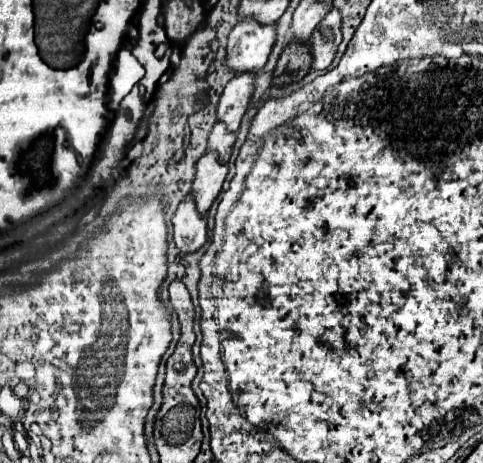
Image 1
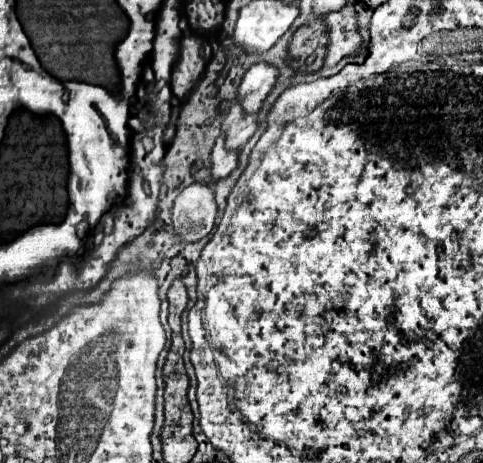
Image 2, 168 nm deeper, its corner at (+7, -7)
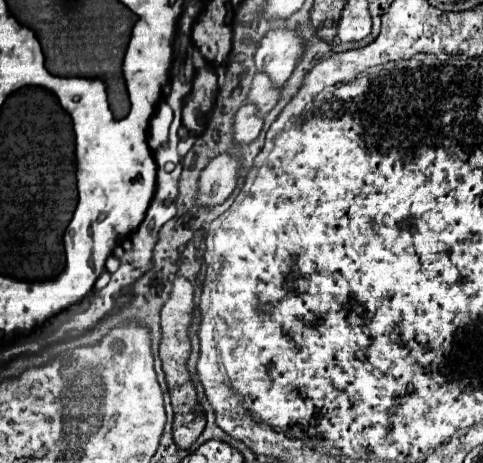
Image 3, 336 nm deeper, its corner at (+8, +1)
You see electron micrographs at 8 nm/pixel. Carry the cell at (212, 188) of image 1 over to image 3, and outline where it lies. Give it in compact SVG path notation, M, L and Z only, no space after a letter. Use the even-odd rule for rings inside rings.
M252 104L240 106L240 110L234 116L234 128L232 128L234 142L250 144L258 138L260 130L262 130L262 118L254 114L254 106Z

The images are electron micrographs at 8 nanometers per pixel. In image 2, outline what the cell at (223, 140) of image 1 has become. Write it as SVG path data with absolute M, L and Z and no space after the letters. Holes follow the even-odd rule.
M235 102L231 110L227 112L225 124L223 124L223 132L227 136L227 148L237 150L241 144L245 144L255 134L257 126L259 126L257 114L245 114L241 104Z

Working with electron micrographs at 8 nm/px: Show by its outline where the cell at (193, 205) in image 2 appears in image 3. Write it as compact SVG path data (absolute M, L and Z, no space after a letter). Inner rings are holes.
M226 154L210 160L204 172L200 172L196 204L200 204L202 208L214 208L222 204L236 188L238 166L238 160Z

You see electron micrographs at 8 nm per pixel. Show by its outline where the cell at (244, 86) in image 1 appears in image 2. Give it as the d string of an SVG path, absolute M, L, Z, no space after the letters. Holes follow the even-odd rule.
M267 62L253 64L247 74L243 76L237 102L243 104L245 112L259 112L263 102L267 100L269 92L273 90L279 78L279 70Z

